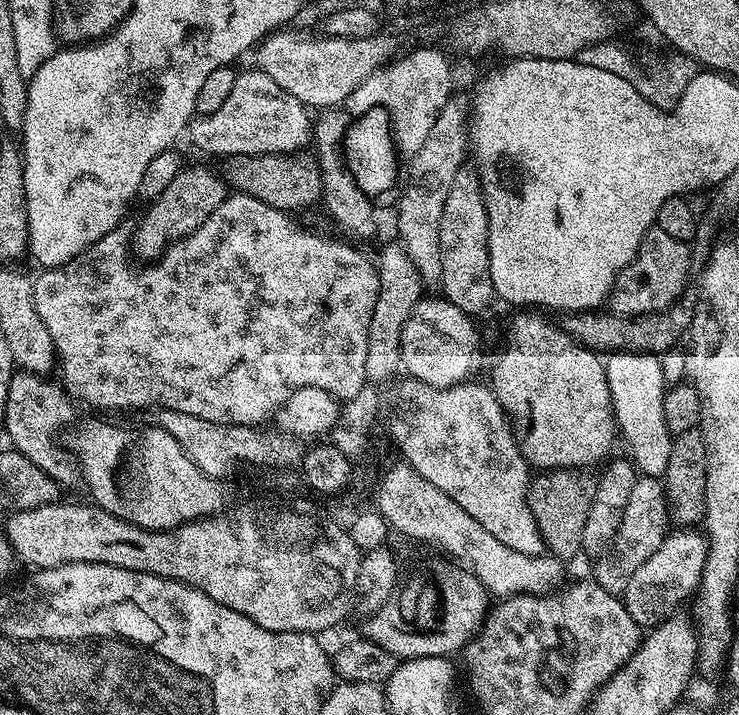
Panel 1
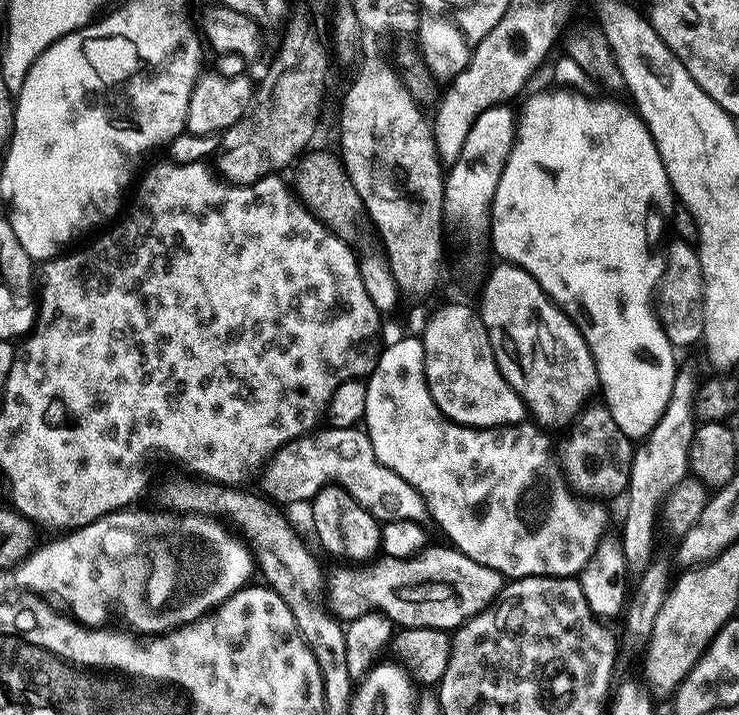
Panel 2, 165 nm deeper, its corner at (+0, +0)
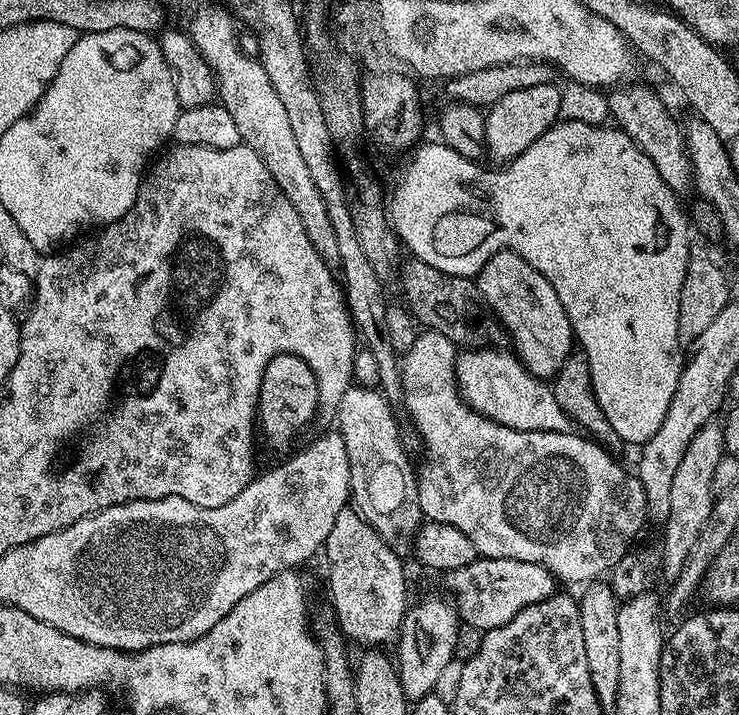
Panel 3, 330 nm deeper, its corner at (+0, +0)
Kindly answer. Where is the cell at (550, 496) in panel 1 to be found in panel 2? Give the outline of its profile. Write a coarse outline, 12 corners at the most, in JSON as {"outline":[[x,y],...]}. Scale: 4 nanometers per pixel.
{"outline":[[603,403],[558,448],[577,497],[627,493],[634,444]]}

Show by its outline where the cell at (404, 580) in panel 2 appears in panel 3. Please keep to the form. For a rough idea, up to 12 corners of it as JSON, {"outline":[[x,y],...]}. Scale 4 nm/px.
{"outline":[[481,556],[449,573],[461,621],[505,625],[558,587],[541,564]]}

